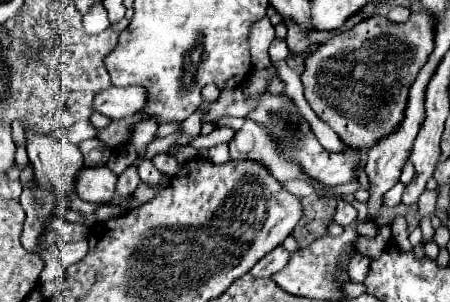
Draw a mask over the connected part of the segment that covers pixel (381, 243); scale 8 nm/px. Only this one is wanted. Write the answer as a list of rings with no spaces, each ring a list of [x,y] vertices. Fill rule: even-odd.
[[[389,226],[380,227],[379,234],[375,237],[359,236],[355,242],[355,248],[371,260],[377,259],[385,250],[386,242],[388,243],[391,235],[392,232]]]

